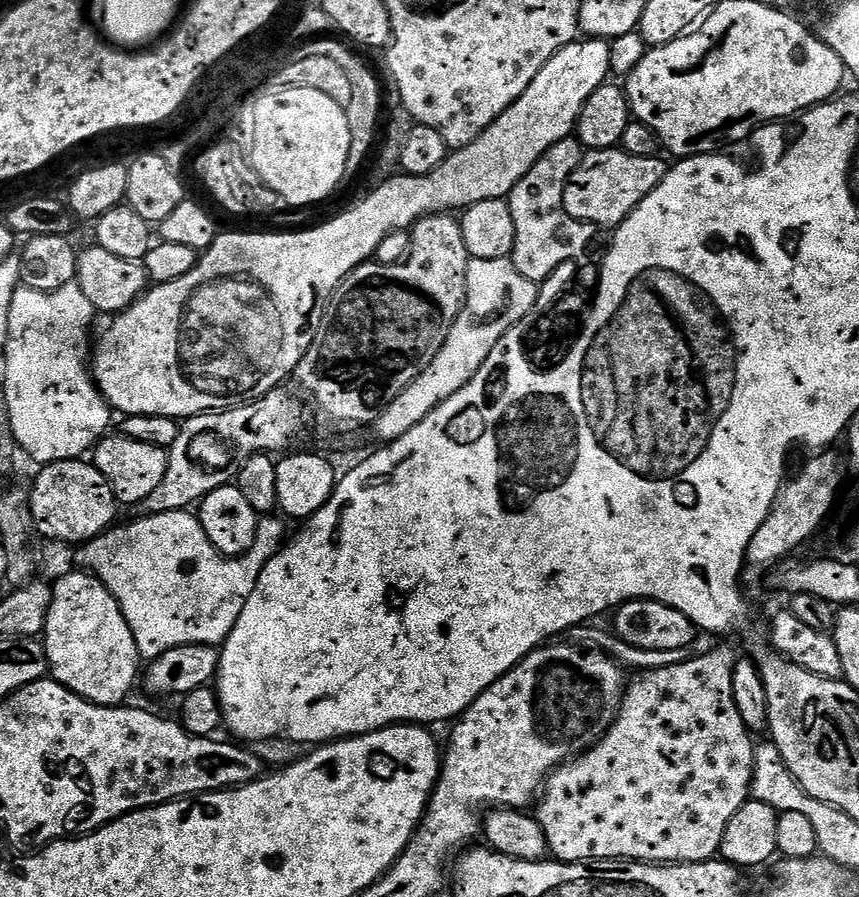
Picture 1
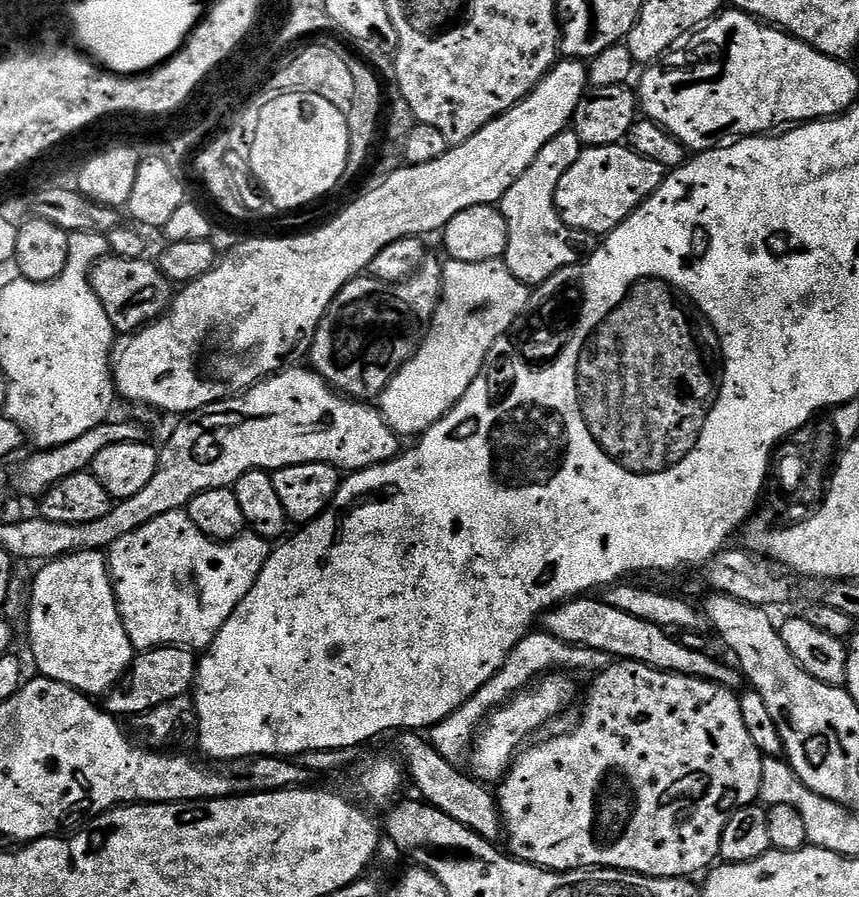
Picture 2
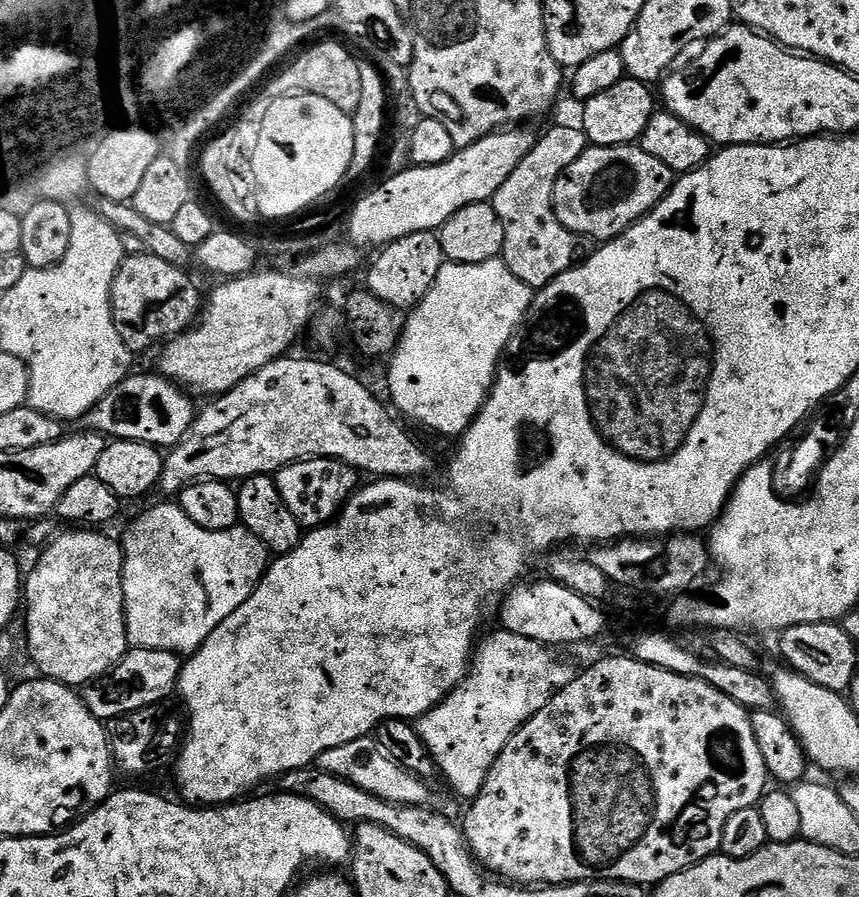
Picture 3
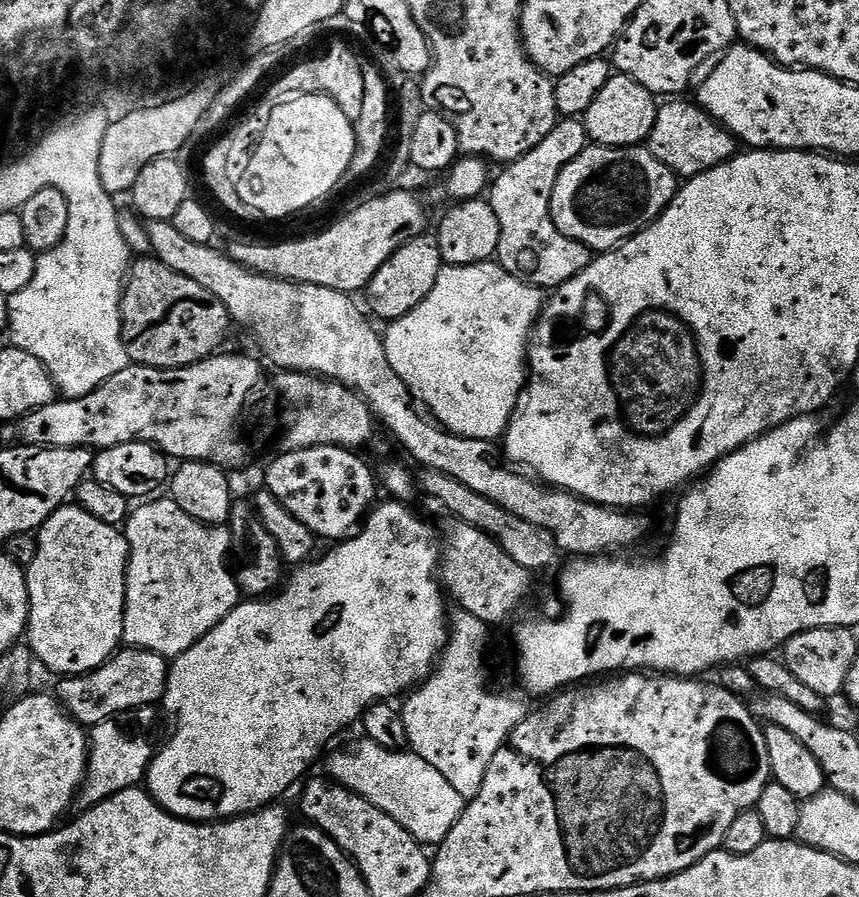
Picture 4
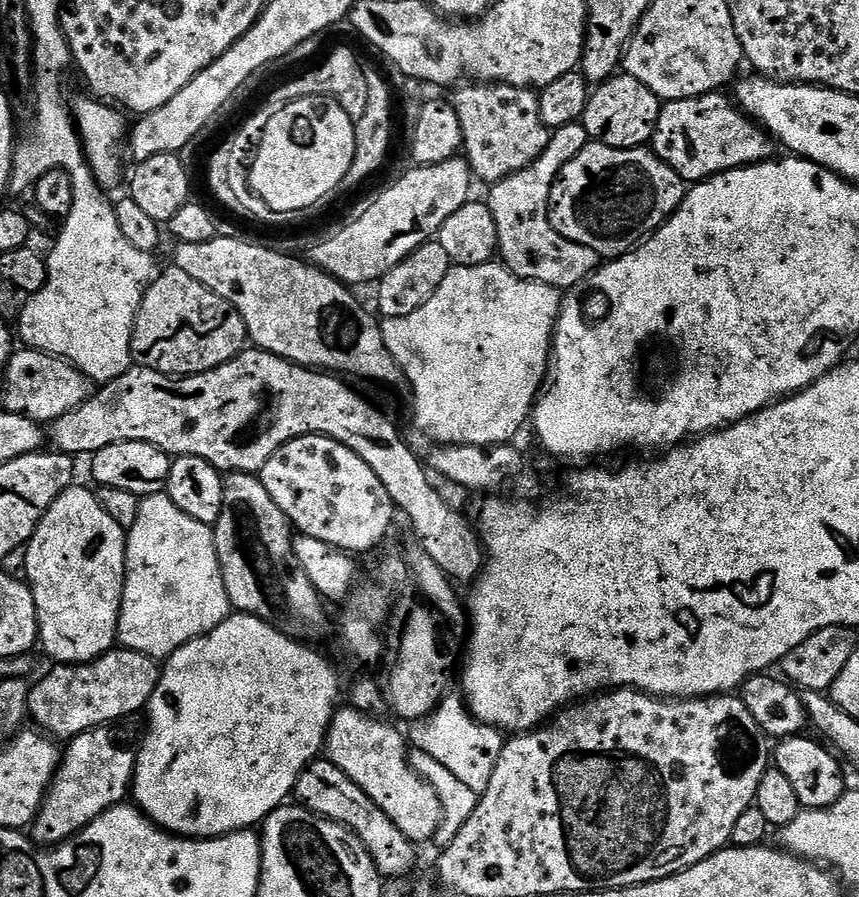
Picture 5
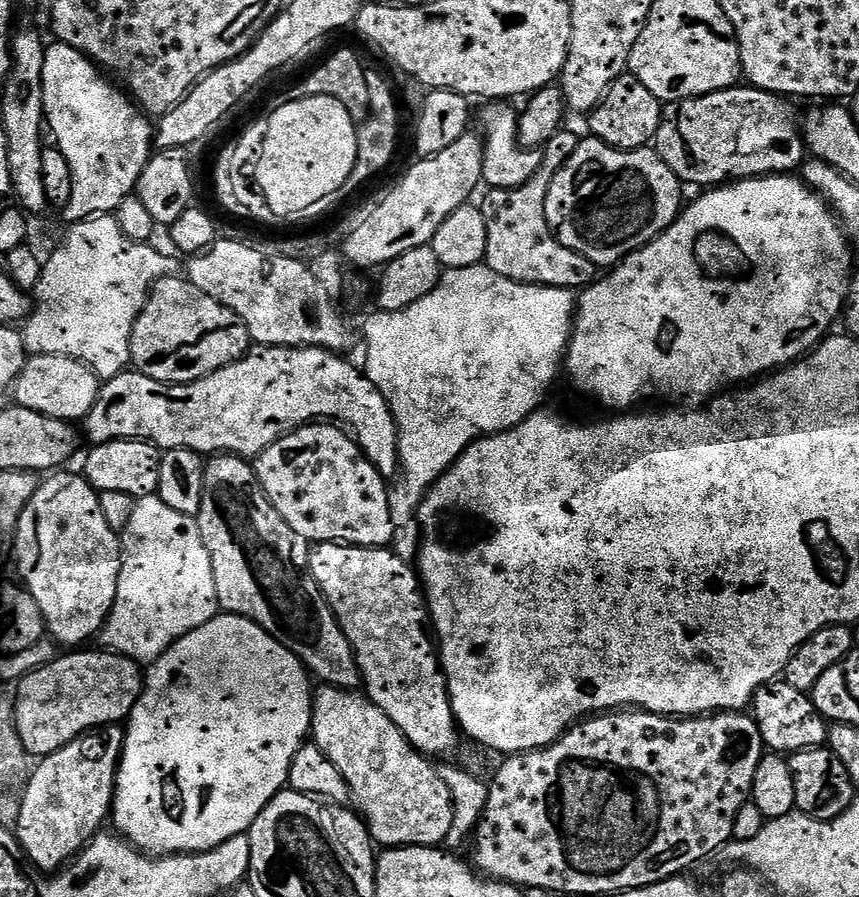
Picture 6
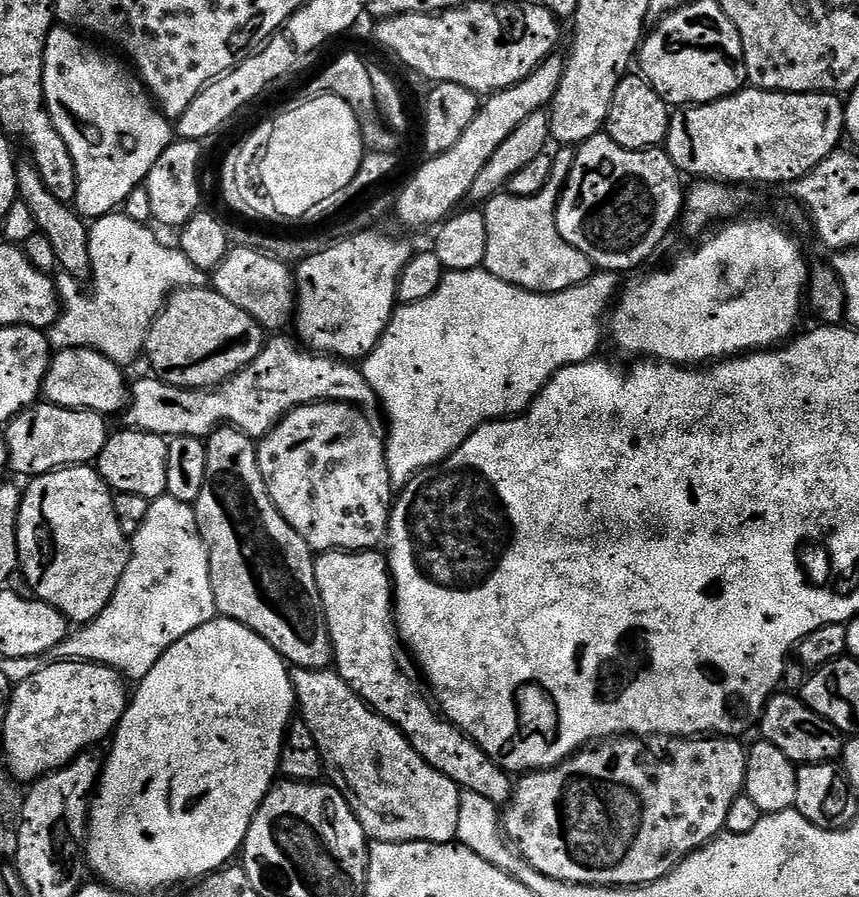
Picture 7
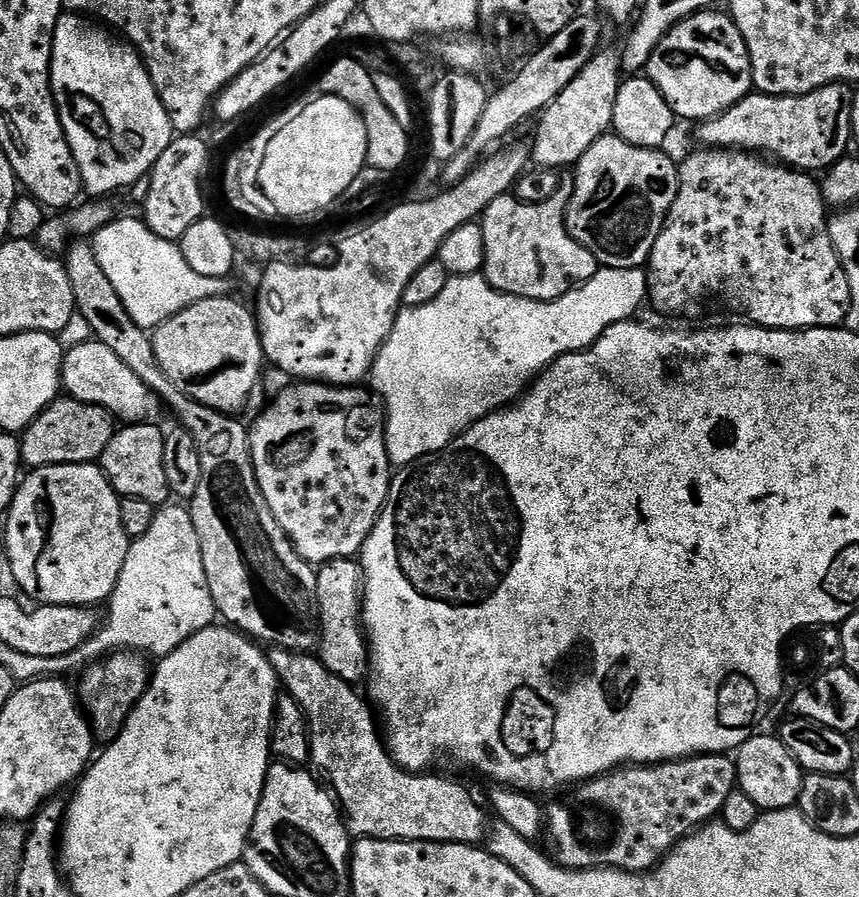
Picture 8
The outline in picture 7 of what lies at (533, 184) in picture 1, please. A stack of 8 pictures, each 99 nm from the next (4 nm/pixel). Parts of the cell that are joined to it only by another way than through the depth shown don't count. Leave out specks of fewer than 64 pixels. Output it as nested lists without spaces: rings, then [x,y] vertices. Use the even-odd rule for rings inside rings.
[[[564,146],[559,151],[552,161],[552,180],[538,194],[501,194],[492,197],[482,208],[486,218],[486,258],[483,267],[494,274],[494,278],[502,278],[502,282],[524,288],[527,292],[565,292],[588,283],[594,274],[590,258],[586,258],[582,250],[570,246],[562,234],[558,234],[556,207],[576,161],[577,149]]]

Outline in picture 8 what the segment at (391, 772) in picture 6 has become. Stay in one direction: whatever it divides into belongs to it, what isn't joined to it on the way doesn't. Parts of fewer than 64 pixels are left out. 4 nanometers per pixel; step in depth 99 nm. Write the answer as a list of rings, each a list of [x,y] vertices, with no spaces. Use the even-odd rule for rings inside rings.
[[[273,647],[267,657],[283,691],[294,697],[306,714],[311,767],[328,775],[327,787],[334,793],[353,837],[473,846],[487,837],[490,820],[462,785],[428,776],[432,774],[408,772],[392,761],[383,739],[378,738],[377,721],[371,720],[374,712],[369,701],[361,693],[360,697],[353,685],[326,670],[319,655]]]

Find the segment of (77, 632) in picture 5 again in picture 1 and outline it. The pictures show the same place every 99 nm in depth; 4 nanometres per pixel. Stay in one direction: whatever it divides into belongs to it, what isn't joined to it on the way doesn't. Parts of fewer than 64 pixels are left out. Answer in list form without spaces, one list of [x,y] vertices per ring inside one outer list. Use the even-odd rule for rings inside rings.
[[[71,571],[51,585],[52,601],[42,633],[48,671],[51,679],[82,699],[115,708],[127,701],[132,683],[137,683],[142,657],[114,594],[92,573]]]

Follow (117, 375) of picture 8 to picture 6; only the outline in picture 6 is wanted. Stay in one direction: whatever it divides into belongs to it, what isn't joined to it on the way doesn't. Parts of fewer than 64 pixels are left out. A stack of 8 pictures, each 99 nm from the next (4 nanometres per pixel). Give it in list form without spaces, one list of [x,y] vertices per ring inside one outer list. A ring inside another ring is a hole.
[[[33,355],[16,380],[14,400],[19,407],[41,412],[50,418],[80,422],[95,407],[101,387],[101,377],[80,360],[69,356]]]

